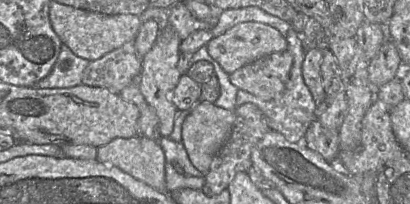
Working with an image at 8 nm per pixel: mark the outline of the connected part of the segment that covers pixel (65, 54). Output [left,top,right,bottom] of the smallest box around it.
[36,44,89,88]

